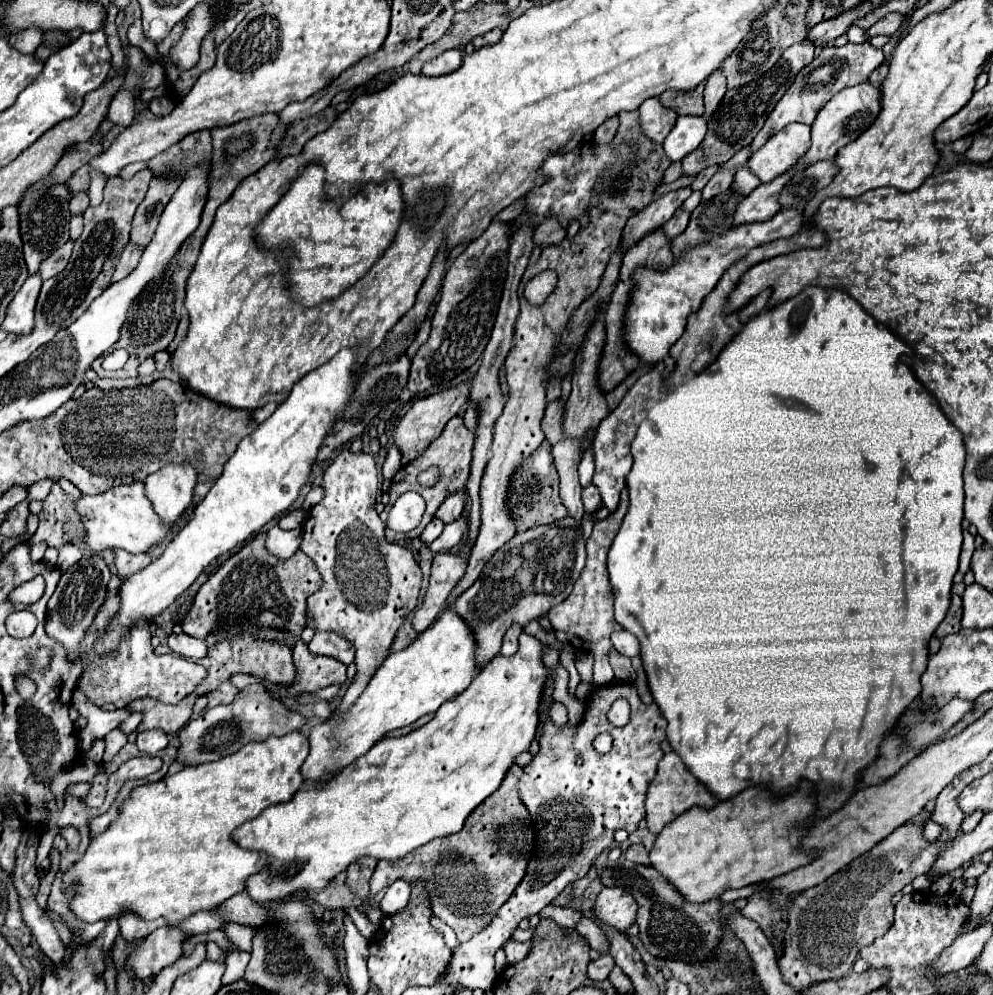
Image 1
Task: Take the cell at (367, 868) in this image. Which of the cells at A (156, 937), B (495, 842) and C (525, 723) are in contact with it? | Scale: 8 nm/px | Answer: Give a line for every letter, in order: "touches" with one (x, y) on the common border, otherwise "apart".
A: apart
B: touches (371, 877)
C: touches (362, 858)

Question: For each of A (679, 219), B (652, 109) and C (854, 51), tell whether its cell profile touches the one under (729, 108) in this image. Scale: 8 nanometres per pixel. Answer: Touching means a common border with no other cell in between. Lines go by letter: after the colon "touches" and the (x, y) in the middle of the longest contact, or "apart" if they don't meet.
A: apart
B: apart
C: touches (783, 95)

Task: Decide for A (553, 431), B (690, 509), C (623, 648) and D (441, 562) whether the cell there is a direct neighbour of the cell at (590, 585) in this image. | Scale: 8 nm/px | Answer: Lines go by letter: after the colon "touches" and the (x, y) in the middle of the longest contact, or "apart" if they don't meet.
A: apart
B: touches (606, 560)
C: touches (610, 634)
D: apart

